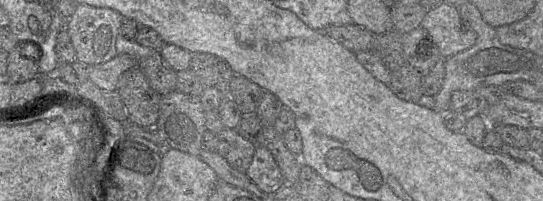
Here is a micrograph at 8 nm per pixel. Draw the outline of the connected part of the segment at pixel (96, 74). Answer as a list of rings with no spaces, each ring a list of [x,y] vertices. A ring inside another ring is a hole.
[[[118,54],[113,59],[88,67],[88,78],[97,87],[106,91],[115,91],[120,76],[127,70],[136,67],[138,60],[129,54]]]

